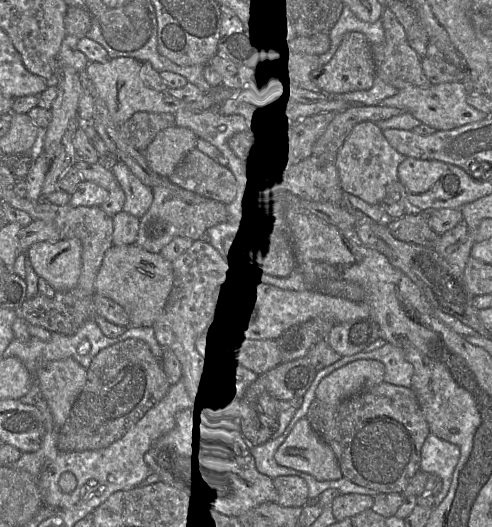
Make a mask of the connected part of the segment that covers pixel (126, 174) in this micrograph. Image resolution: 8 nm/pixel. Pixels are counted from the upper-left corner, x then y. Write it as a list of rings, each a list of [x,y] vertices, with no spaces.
[[[115,160],[109,166],[125,193],[123,211],[141,218],[153,202],[152,188],[143,184],[122,161]]]

